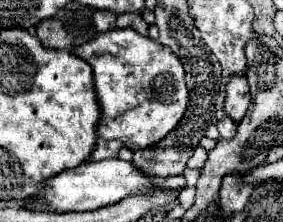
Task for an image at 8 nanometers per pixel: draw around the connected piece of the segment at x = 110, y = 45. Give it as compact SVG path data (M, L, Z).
M114 28L72 48L72 52L94 70L96 94L102 106L98 136L120 140L130 150L144 150L166 138L184 116L188 104L184 68L172 50L164 50L148 36Z

